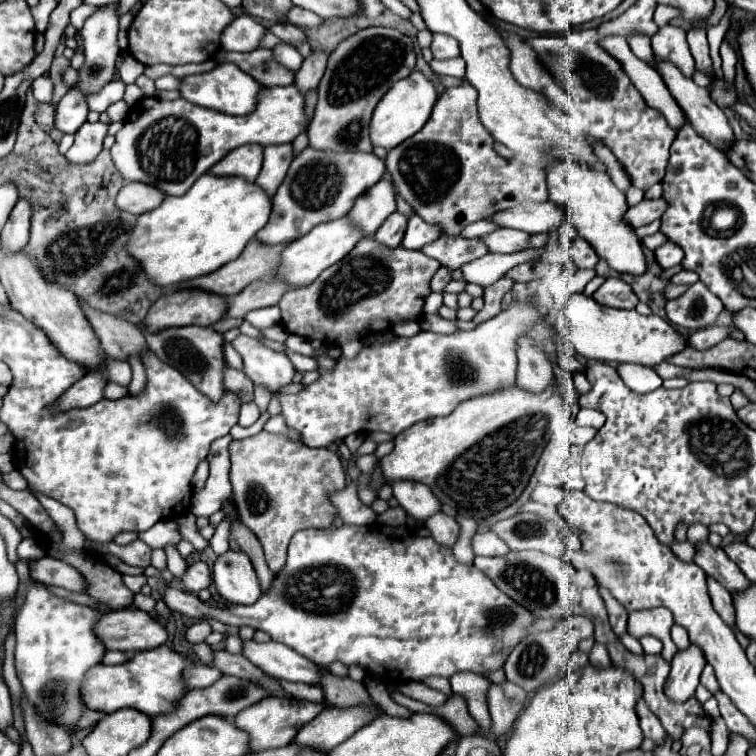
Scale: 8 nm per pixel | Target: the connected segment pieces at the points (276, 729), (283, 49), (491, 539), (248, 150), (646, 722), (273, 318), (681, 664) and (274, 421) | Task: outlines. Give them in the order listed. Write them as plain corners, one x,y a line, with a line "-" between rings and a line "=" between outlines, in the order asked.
264,698
262,702
252,704
250,708
242,710
236,718
234,724
240,726
240,730
244,730
250,736
250,752
264,752
270,748
282,748
286,744
292,742
294,734
306,724
310,722
314,716
318,716
324,710
324,702
314,704
314,702
306,702
306,700
286,700
286,698
=
278,44
278,46
274,46
274,58
276,58
276,62
278,64
282,64
282,66
288,66
288,70
298,70
300,66
302,66
302,56
300,56
300,52
294,48
294,46
290,46
290,44
=
492,530
478,532
472,538
472,548
474,548
476,556
502,556
502,554
510,552
510,548
=
240,146
238,150
232,150
210,174
214,176
240,176
246,182
254,182
262,168
262,146
=
644,700
638,702
636,710
638,710
638,716
640,716
640,728
642,728
644,736
650,738
656,746
664,744
664,740
666,740
666,730
662,730
662,724
660,724
658,718
648,710
648,706
646,706
=
270,306
270,308
260,308
260,310
254,310
254,312
250,312
244,320
248,320
252,326
256,326
256,328
272,328
272,326
276,326
276,324
280,324
280,310
278,310
278,306
=
694,644
676,652
676,656
672,658
670,676
664,686
670,700
684,702
694,694
704,664
706,658
702,658
702,650
698,650
698,646
=
278,414
278,416
272,416
272,418
266,422
264,430
266,430
266,432
272,432
272,434
282,434
282,436
290,438
292,442
302,442
302,440
298,438
298,434
294,434
294,432
290,430
290,426
286,426
286,422
284,422
282,414

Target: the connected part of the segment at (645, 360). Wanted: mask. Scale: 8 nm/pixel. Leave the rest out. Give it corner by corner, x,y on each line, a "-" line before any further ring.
584,294
572,296
566,302
564,314
568,318
566,338
572,342
574,350
588,360
610,362
610,364
630,362
630,364
654,368
688,346
686,336
680,334
668,320
656,314
644,316
638,314
636,310
618,310
618,308
600,306
596,300

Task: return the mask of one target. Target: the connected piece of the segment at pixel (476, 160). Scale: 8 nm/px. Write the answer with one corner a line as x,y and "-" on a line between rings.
462,82
440,94
422,130
388,152
386,168
394,178
396,190
418,216
440,224
446,236
458,236
466,224
524,200
520,166
500,158
492,144
494,138
478,118
476,90
470,82

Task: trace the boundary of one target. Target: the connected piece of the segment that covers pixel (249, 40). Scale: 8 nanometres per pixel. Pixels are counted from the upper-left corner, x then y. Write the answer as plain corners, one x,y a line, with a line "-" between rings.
238,16
222,32
220,44
224,50
250,52
250,50
258,48
258,42
260,42
264,32
266,32
264,24
256,22
252,16

